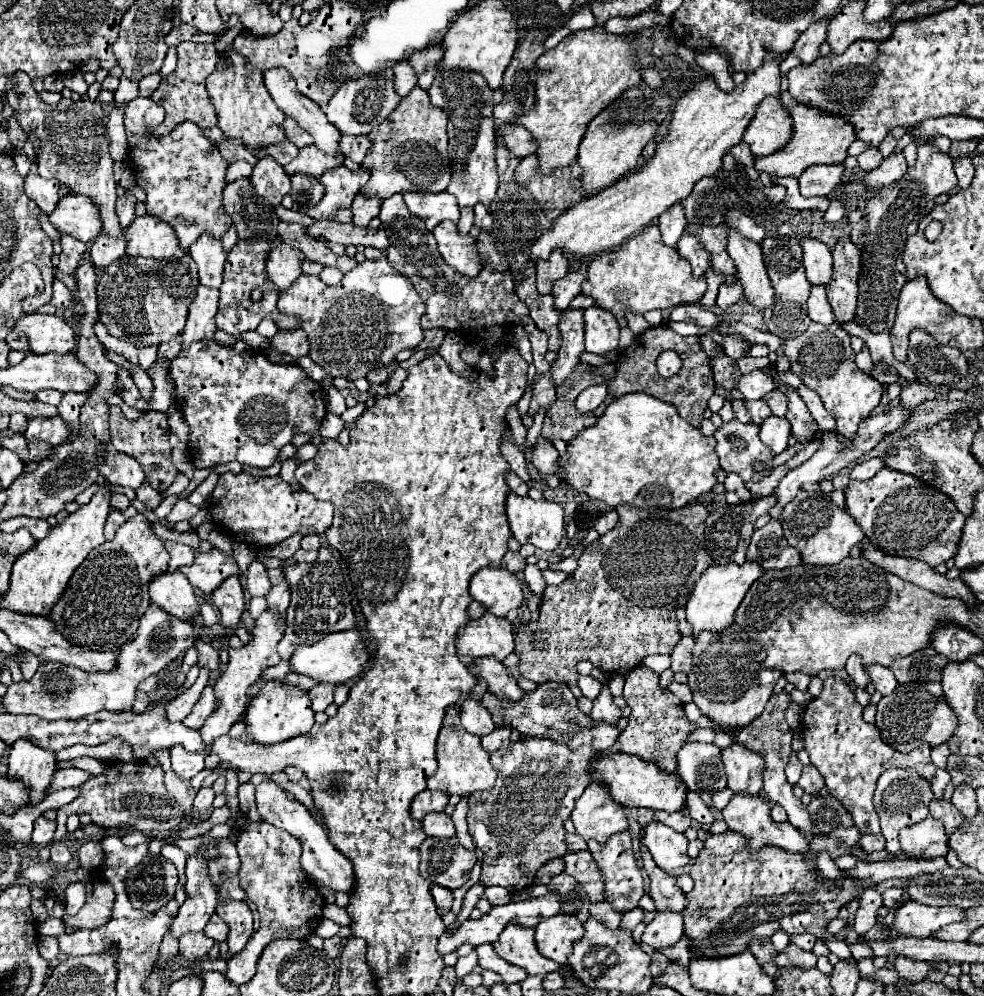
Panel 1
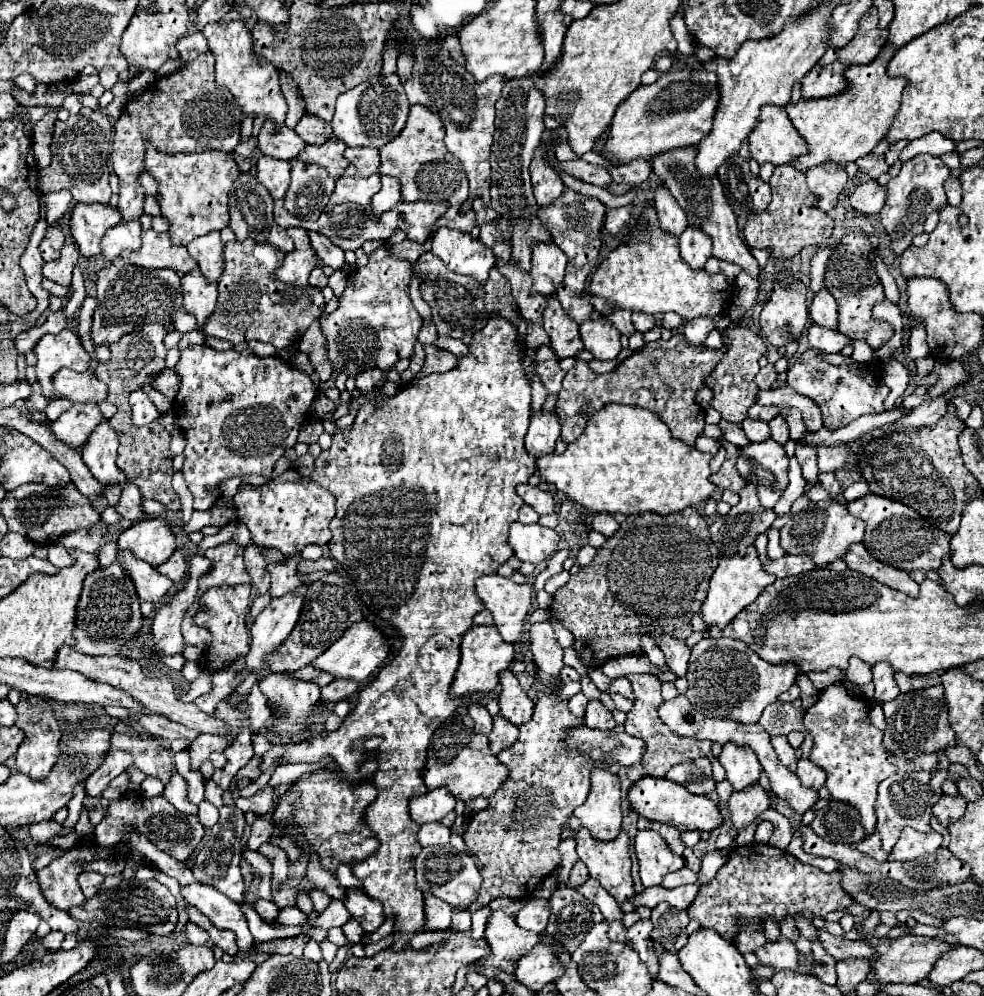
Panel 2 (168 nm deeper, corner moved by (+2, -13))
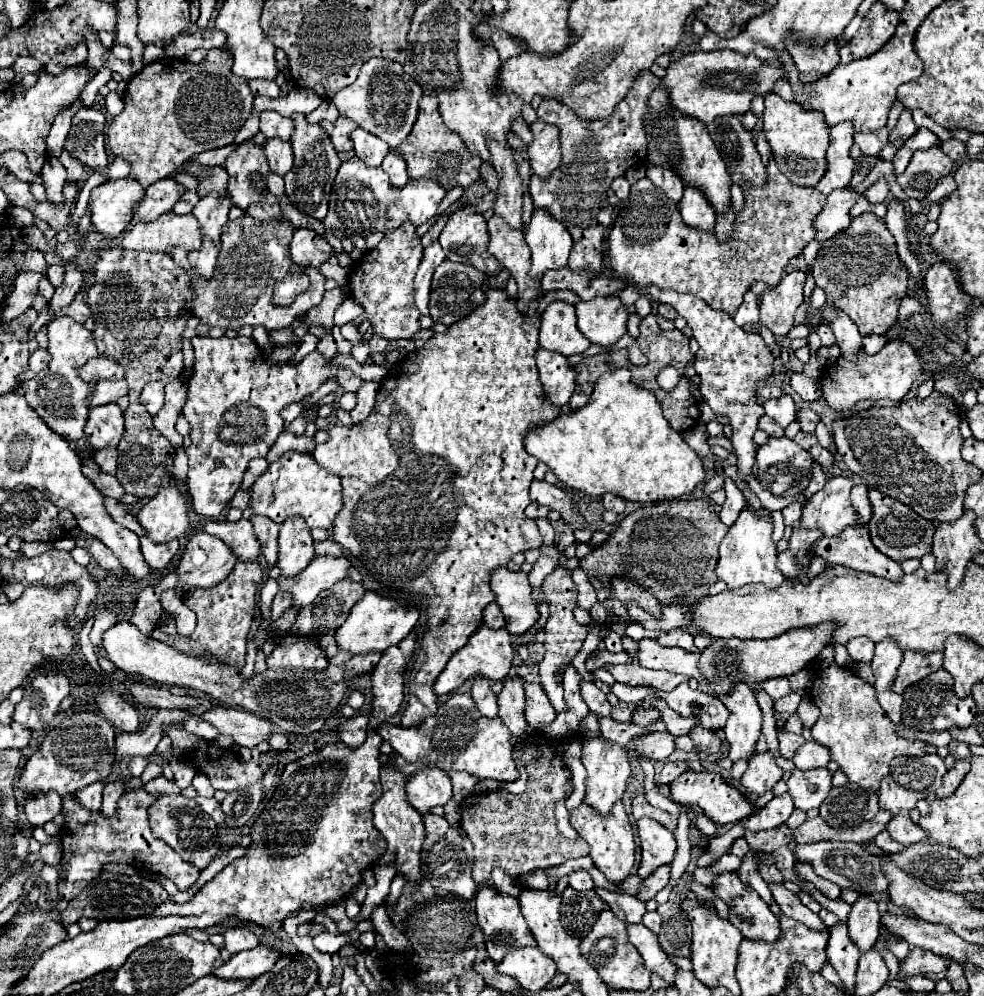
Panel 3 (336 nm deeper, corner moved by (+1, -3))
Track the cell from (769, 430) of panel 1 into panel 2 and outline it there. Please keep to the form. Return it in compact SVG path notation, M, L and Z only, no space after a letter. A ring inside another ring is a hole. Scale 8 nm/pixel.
M778 415L778 417L774 417L768 425L770 425L770 429L772 429L772 439L774 439L776 443L784 445L784 443L788 441L788 427L786 427L786 421Z

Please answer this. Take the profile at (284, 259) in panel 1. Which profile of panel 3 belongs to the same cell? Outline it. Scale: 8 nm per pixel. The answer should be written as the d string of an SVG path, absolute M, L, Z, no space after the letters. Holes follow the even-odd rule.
M295 229L291 239L291 259L301 267L319 267L331 257L331 245L311 229Z

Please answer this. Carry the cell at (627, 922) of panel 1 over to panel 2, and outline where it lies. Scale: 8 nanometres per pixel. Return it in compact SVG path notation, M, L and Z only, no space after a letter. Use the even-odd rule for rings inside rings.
M648 919L638 921L636 925L628 929L628 943L640 953L640 959L646 965L650 976L656 979L659 972L659 961L654 953L654 941L650 933L652 933L652 923Z

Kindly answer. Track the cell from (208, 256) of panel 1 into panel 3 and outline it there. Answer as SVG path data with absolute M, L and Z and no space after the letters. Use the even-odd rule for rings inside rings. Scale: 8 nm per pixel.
M203 197L191 211L191 215L199 221L201 235L219 243L223 225L227 223L229 207L231 207L231 201L227 201L227 199L223 201L223 205L217 205L215 197Z

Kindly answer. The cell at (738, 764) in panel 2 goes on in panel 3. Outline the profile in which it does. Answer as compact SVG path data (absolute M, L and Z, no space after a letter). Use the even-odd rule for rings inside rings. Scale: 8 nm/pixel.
M737 685L733 693L721 697L721 701L731 711L731 717L723 727L725 737L731 745L729 759L733 763L737 763L739 759L751 761L763 723L763 711L755 699L755 693L751 693L747 685Z

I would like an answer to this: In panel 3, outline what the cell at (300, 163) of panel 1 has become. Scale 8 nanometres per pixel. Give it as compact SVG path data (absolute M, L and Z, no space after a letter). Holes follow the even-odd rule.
M339 117L333 125L327 125L327 133L329 133L329 139L335 147L337 153L341 151L351 151L353 145L351 145L351 139L349 139L349 133L355 129L357 125L353 121L347 121L347 117Z

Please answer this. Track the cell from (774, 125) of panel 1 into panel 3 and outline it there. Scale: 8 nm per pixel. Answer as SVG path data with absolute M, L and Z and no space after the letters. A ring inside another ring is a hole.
M769 93L765 97L763 121L763 133L773 149L773 159L779 169L795 185L815 187L819 183L819 177L823 177L825 151L829 145L829 127L823 125L823 117L819 117L819 113L807 113L805 109L799 109L799 105L795 105L793 101L785 101L779 95Z

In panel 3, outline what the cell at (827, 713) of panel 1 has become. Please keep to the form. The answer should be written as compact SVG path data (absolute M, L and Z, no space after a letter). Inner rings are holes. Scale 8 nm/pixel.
M835 663L819 671L811 687L811 697L821 709L821 715L811 729L813 739L831 751L831 759L839 765L839 769L847 775L851 783L857 783L863 789L877 793L881 779L889 773L891 759L899 755L925 755L927 743L899 737L893 729L891 719L883 713L881 705L877 703L873 685L859 679L851 671L837 667Z

